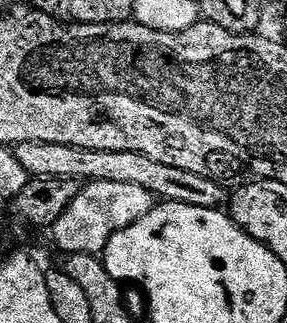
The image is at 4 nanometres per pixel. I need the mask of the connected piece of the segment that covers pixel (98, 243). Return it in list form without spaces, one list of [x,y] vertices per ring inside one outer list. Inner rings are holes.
[[[94,180],[86,183],[81,193],[67,206],[65,213],[57,219],[51,229],[53,240],[61,254],[87,252],[104,253],[107,242],[114,232],[122,232],[131,226],[140,216],[146,216],[155,203],[155,197],[143,186],[135,186],[131,182],[107,182]]]

